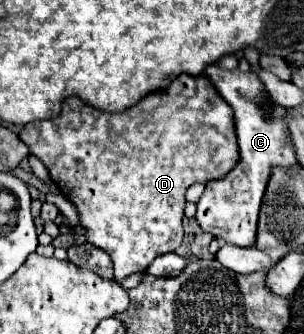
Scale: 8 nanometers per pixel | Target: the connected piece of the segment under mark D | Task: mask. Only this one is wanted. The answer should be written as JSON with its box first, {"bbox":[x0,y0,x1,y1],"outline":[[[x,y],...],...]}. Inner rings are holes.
{"bbox":[19,75,239,283],"outline":[[[179,75],[177,79],[171,81],[171,85],[165,91],[149,93],[147,97],[143,97],[143,101],[139,105],[135,105],[135,107],[131,107],[131,109],[127,109],[123,113],[103,113],[103,111],[97,111],[97,109],[91,109],[89,105],[85,105],[79,97],[69,97],[69,99],[65,99],[61,115],[57,119],[31,121],[31,123],[27,123],[23,127],[19,137],[31,149],[31,153],[45,163],[45,167],[51,173],[53,183],[59,185],[61,193],[79,209],[81,225],[87,227],[87,241],[93,243],[95,247],[103,249],[111,257],[111,261],[115,265],[115,281],[117,283],[121,283],[125,277],[129,277],[133,273],[145,271],[155,257],[175,251],[181,245],[181,239],[183,239],[183,225],[181,225],[181,221],[183,221],[183,207],[185,207],[185,191],[193,183],[207,183],[207,181],[225,177],[237,165],[237,161],[239,161],[233,109],[231,109],[231,105],[223,97],[219,97],[217,89],[213,87],[213,83],[205,75],[199,75],[199,77]]]}

